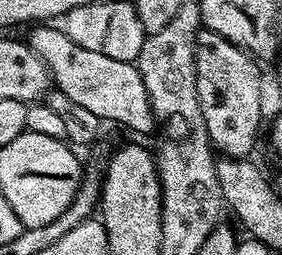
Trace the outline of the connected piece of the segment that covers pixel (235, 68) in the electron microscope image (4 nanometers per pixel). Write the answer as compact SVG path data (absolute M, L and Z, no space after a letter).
M202 30L197 36L197 49L195 50L195 82L197 83L197 89L199 90L199 102L201 103L201 109L203 110L203 122L207 126L207 134L209 135L209 142L213 145L214 149L221 156L232 156L234 158L245 158L250 155L249 152L257 144L257 131L262 131L263 120L261 124L261 68L262 65L258 63L254 57L250 56L245 49L235 46L235 42L231 42L227 38L223 38L223 34L215 34L208 30Z

